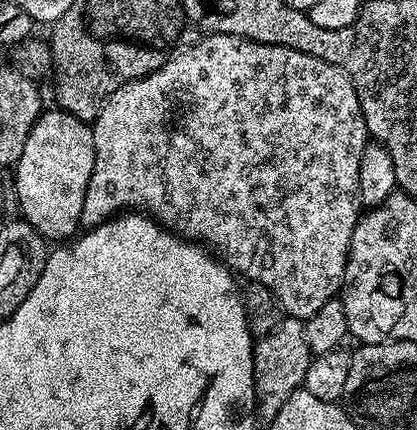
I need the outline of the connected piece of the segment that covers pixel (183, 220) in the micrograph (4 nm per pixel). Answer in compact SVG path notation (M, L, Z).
M205 35L192 46L175 52L158 70L118 88L102 105L91 128L94 173L90 173L90 185L86 185L86 197L82 201L81 228L97 227L125 209L151 215L173 235L211 249L237 276L245 275L245 280L266 285L266 289L274 293L281 312L294 319L314 317L326 301L337 298L348 260L350 237L358 218L359 162L370 139L358 93L346 73L318 57L298 53L298 49L250 41L237 35Z

